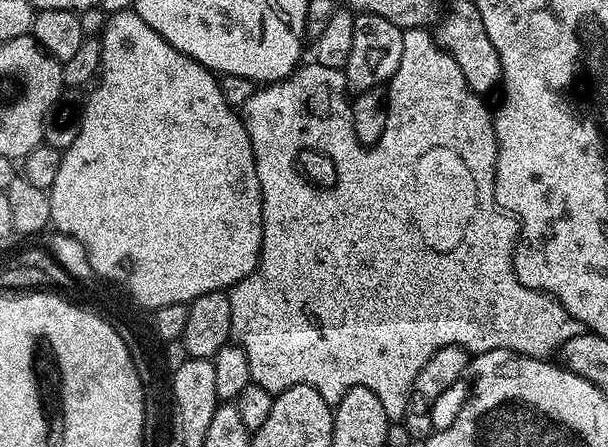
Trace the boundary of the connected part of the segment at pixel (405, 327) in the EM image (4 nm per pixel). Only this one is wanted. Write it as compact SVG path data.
M407 28L404 29L403 36L403 55L405 55L405 64L399 62L399 68L395 70L395 74L387 84L387 103L389 105L389 117L387 118L387 126L383 130L383 138L379 138L376 144L368 146L358 142L353 129L353 119L351 118L351 100L347 95L345 85L344 71L328 68L316 62L302 63L297 71L292 72L285 81L289 86L301 86L301 96L314 96L321 99L321 104L327 104L327 128L329 132L252 132L251 146L253 147L253 157L255 158L255 166L257 167L257 177L259 178L259 186L261 187L261 205L263 206L263 242L261 243L261 259L258 260L255 270L251 274L247 274L247 278L243 278L238 284L234 284L228 289L227 295L231 302L231 336L236 343L240 344L241 349L247 354L247 362L251 365L251 381L252 383L263 386L263 390L274 394L282 392L285 388L291 386L299 386L306 384L315 390L319 390L319 394L323 394L325 401L331 406L336 406L343 398L343 394L347 394L355 386L363 386L367 390L371 390L371 394L375 394L375 398L379 398L379 402L383 402L383 410L387 410L387 418L390 422L404 421L405 411L407 410L407 402L409 401L409 393L412 389L415 378L419 378L419 370L423 370L423 366L427 366L427 362L431 362L431 354L435 354L439 350L443 350L447 346L459 346L464 348L470 354L480 354L487 350L511 350L518 352L524 356L540 356L549 358L554 355L563 345L571 338L575 338L583 331L581 323L569 316L567 310L554 298L548 296L546 292L539 290L531 290L527 286L523 286L523 282L519 282L519 278L515 274L515 266L513 265L513 250L517 247L517 237L519 235L519 224L510 213L497 207L495 202L495 162L497 161L497 135L495 134L495 126L493 125L494 113L491 108L484 104L482 97L478 93L472 92L467 86L467 78L463 78L463 70L459 66L459 62L446 52L440 44L437 43L434 33L424 28Z

